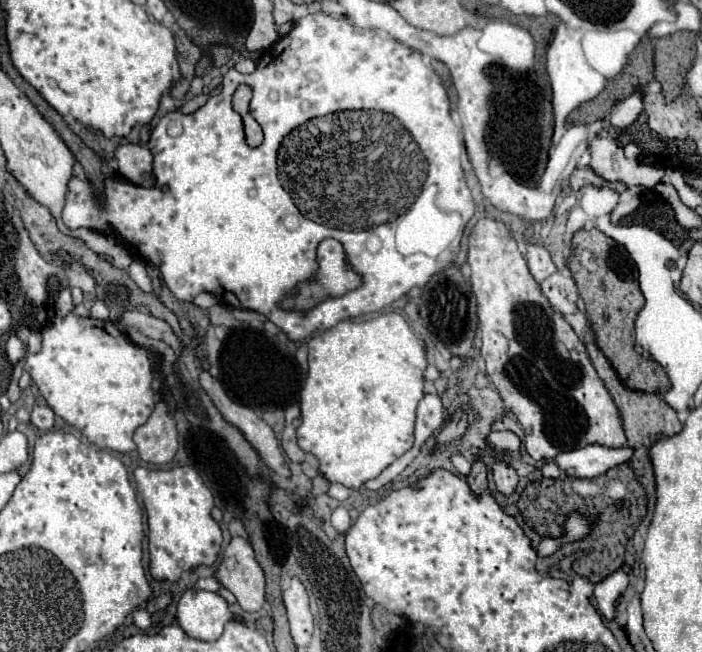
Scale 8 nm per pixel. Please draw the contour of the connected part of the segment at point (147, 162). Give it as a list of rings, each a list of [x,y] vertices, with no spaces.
[[[127,144],[117,148],[115,152],[119,174],[129,180],[131,184],[153,188],[155,176],[153,176],[153,154],[145,146]]]

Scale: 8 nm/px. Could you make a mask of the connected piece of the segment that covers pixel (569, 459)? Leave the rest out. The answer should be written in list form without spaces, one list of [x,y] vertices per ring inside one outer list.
[[[589,444],[585,448],[577,448],[571,452],[561,452],[555,458],[559,470],[571,478],[595,478],[605,474],[609,468],[615,468],[631,458],[633,450],[625,448],[605,448],[597,444]]]

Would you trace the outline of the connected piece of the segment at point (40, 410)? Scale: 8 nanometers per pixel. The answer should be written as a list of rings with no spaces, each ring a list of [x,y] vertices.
[[[35,406],[31,412],[31,424],[39,430],[51,430],[55,424],[55,412],[49,406]]]

